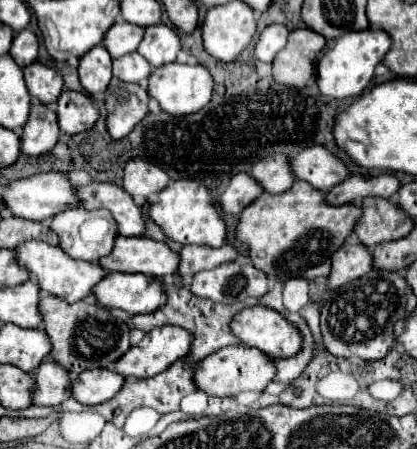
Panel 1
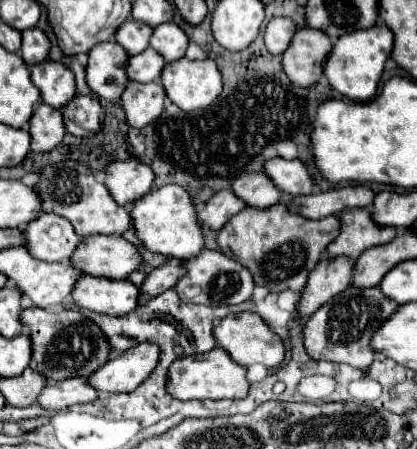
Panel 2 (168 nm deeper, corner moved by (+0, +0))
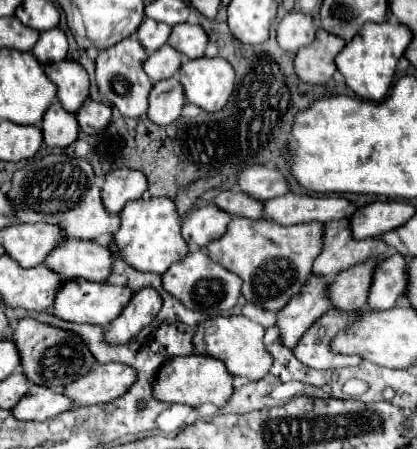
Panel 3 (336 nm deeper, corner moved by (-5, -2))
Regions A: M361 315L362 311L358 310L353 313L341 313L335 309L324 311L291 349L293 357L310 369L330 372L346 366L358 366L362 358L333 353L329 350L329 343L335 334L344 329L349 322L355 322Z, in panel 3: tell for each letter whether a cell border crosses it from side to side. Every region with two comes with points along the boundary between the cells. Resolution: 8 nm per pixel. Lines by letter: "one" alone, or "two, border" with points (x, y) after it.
A: one

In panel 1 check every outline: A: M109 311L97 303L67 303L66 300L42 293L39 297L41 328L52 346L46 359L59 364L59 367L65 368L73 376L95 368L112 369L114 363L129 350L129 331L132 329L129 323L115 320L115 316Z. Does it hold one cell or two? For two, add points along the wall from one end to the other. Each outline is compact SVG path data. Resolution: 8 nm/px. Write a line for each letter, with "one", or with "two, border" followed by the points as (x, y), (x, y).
A: one

